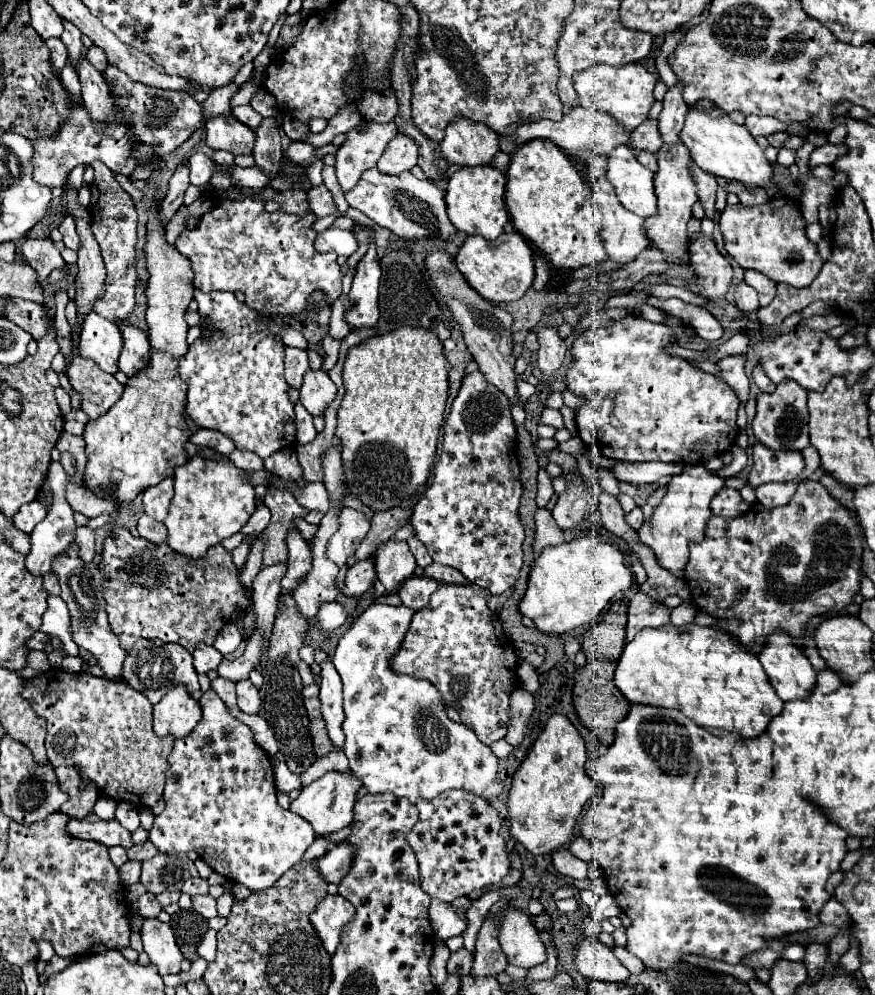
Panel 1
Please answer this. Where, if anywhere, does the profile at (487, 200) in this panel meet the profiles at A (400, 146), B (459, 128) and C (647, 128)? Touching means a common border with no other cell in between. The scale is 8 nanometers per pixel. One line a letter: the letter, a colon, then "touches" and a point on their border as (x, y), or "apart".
A: apart
B: touches (475, 166)
C: apart

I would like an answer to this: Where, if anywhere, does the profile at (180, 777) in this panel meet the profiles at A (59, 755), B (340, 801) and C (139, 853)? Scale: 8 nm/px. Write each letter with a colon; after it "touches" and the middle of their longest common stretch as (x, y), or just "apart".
A: touches (167, 768)
B: touches (305, 819)
C: touches (154, 845)

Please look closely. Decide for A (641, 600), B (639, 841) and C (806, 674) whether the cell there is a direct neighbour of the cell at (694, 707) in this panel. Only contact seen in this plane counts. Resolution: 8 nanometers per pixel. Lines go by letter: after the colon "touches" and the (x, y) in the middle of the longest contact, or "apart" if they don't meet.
A: touches (645, 628)
B: touches (718, 735)
C: touches (768, 680)

